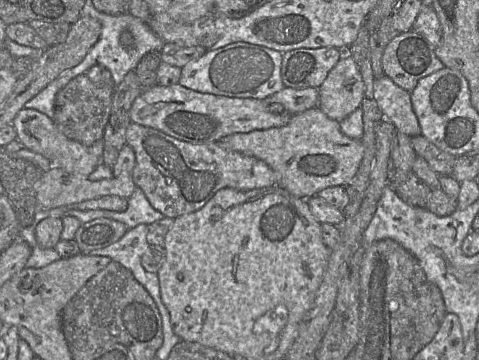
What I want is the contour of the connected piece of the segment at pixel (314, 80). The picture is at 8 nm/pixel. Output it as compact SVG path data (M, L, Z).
M335 47L300 48L283 53L281 77L285 87L319 88L341 58Z

